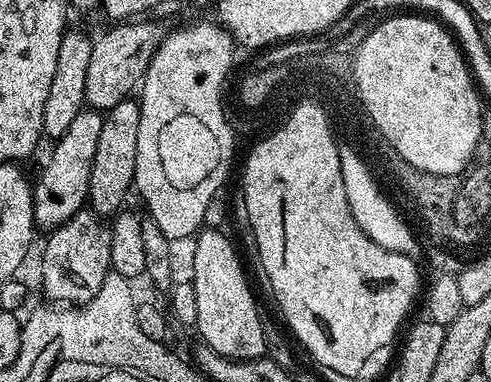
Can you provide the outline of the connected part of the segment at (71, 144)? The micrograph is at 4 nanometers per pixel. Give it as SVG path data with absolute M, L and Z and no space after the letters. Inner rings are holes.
M89 106L68 125L68 130L59 140L53 141L50 161L42 168L38 181L33 181L34 223L39 229L59 228L68 218L72 218L88 200L88 178L92 158L96 158L96 141L100 138L103 113Z

